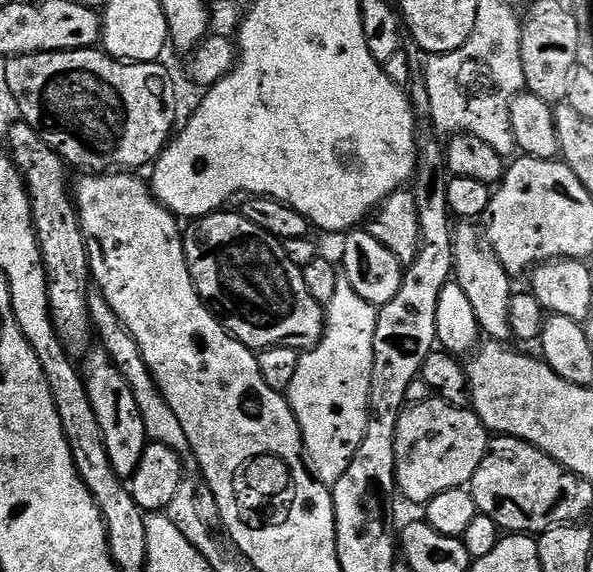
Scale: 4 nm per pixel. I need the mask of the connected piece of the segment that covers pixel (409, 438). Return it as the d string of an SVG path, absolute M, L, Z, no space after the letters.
M440 399L421 401L418 405L410 404L401 412L399 423L395 427L395 489L418 507L428 505L435 495L443 491L466 488L472 482L479 463L489 453L490 430L478 419L472 408L452 405Z

